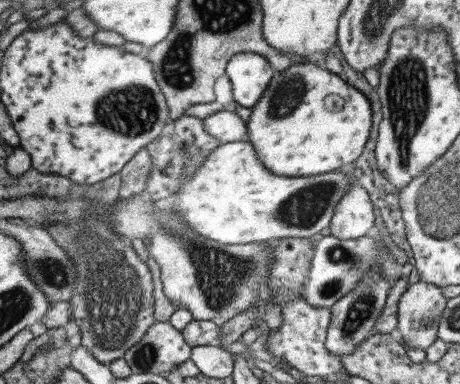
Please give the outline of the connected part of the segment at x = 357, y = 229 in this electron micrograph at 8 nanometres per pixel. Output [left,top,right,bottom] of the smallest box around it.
[330,181,376,240]

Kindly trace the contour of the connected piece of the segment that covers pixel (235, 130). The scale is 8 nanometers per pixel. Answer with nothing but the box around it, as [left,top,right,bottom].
[204,110,248,143]

